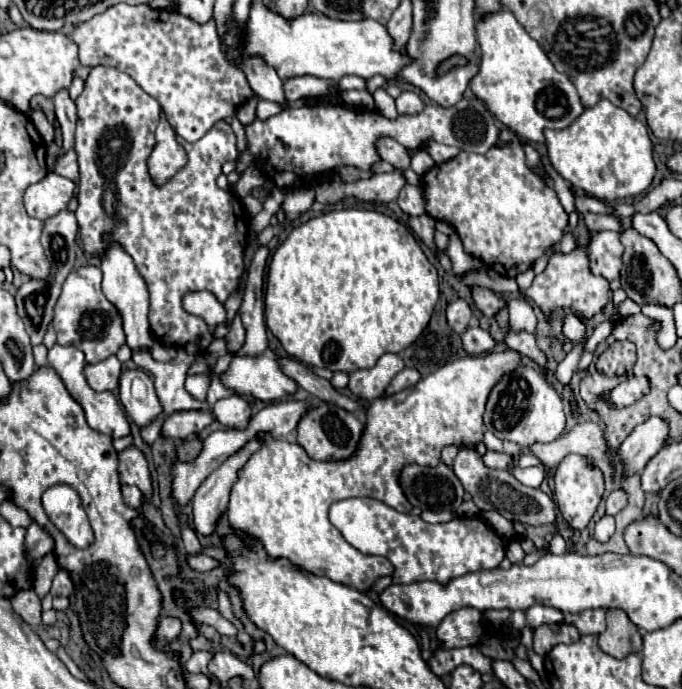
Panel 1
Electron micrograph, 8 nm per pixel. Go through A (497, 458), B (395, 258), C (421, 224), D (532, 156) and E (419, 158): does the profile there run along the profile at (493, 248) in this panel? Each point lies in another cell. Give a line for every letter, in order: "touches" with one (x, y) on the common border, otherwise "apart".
A: apart
B: apart
C: touches (430, 216)
D: touches (524, 156)
E: touches (427, 170)

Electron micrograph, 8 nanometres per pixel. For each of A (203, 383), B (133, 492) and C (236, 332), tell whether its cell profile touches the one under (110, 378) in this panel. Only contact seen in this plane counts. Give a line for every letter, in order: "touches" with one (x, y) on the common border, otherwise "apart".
A: apart
B: apart
C: apart

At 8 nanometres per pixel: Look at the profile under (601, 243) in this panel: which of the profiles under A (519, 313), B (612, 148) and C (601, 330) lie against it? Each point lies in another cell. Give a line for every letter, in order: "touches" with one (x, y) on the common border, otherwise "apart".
A: apart
B: apart
C: apart

